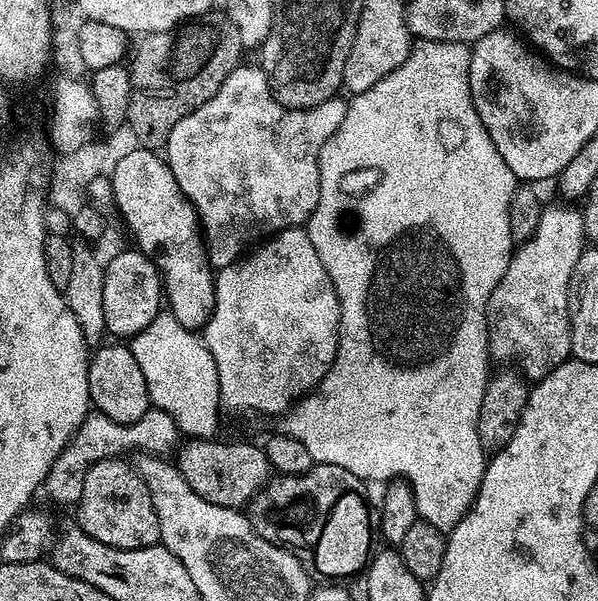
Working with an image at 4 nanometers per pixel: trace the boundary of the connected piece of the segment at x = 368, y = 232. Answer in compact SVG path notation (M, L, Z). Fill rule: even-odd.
M418 41L409 51L407 60L395 68L379 84L367 88L362 94L354 94L348 99L343 116L343 124L319 152L319 204L309 218L307 229L311 244L315 244L315 252L319 252L319 260L323 260L323 268L327 268L327 276L331 276L335 292L341 301L341 327L337 333L337 351L331 368L323 376L323 380L304 398L297 399L291 409L284 415L284 433L289 434L312 456L314 463L335 464L335 468L347 468L355 476L366 483L388 483L390 480L404 480L413 488L415 508L420 521L431 524L443 532L452 530L455 524L473 507L473 501L481 487L487 465L487 452L479 440L479 408L483 404L483 392L491 377L489 362L489 297L499 284L503 272L507 272L507 264L513 256L515 243L511 236L511 224L507 224L507 208L511 204L511 192L519 185L519 179L507 168L507 160L499 156L487 128L483 128L483 120L479 120L479 112L475 112L475 104L471 96L469 83L469 56L471 50L464 42L427 42ZM356 170L376 170L383 176L380 186L364 200L350 197L346 193L341 197L343 210L348 214L357 210L357 226L360 230L338 231L337 214L339 214L339 189L343 179ZM411 226L423 226L431 232L403 232Z

